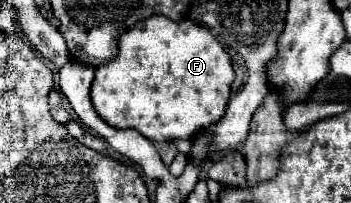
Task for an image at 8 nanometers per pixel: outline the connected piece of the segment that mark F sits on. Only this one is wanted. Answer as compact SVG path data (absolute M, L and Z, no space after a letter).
M149 16L121 34L117 48L117 56L95 70L95 80L91 84L95 112L113 128L133 128L151 142L177 138L191 140L225 116L235 70L229 54L205 26L195 24L193 20L173 22L165 16Z

